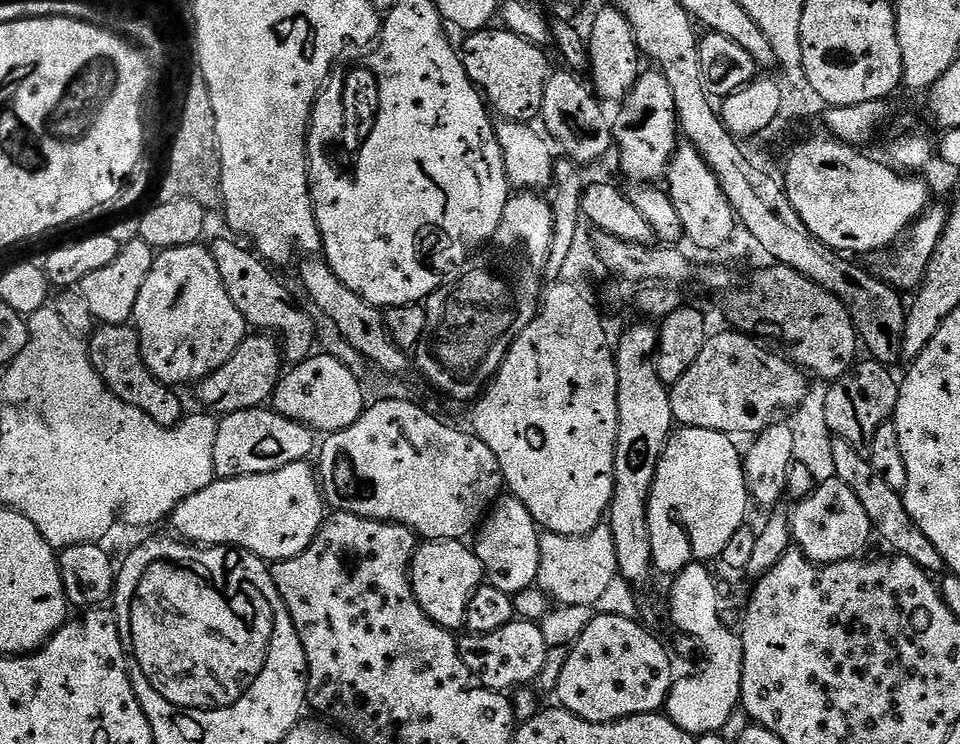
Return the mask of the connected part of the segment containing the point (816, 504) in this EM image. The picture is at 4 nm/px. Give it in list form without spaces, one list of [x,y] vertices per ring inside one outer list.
[[[833,478],[817,483],[813,491],[795,506],[797,508],[790,512],[791,539],[806,559],[814,564],[837,564],[843,560],[859,557],[863,553],[860,551],[867,546],[868,539],[873,539],[872,523],[870,518],[866,518],[862,502],[858,502],[854,490],[850,490],[850,486],[846,486],[841,480]]]

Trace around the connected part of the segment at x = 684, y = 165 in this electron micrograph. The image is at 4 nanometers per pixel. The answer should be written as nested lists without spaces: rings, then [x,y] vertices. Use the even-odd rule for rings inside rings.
[[[681,143],[672,155],[666,173],[666,191],[681,219],[687,242],[697,244],[703,250],[717,249],[727,243],[738,229],[736,211],[732,209],[714,170],[693,144]]]

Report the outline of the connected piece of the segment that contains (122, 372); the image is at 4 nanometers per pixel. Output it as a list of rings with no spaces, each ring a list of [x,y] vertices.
[[[131,323],[127,324],[106,324],[97,327],[92,340],[87,341],[90,362],[94,370],[98,370],[98,378],[110,391],[126,406],[134,406],[146,414],[146,418],[154,418],[158,426],[175,428],[186,415],[184,404],[175,396],[173,389],[163,384],[156,375],[149,370],[142,358],[142,346],[140,335],[136,333]]]

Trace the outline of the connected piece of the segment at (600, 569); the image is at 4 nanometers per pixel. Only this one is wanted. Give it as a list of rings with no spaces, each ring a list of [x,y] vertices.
[[[606,524],[596,527],[590,534],[580,536],[541,533],[539,554],[540,562],[535,581],[537,589],[561,607],[595,607],[610,582],[618,576],[613,532]]]

